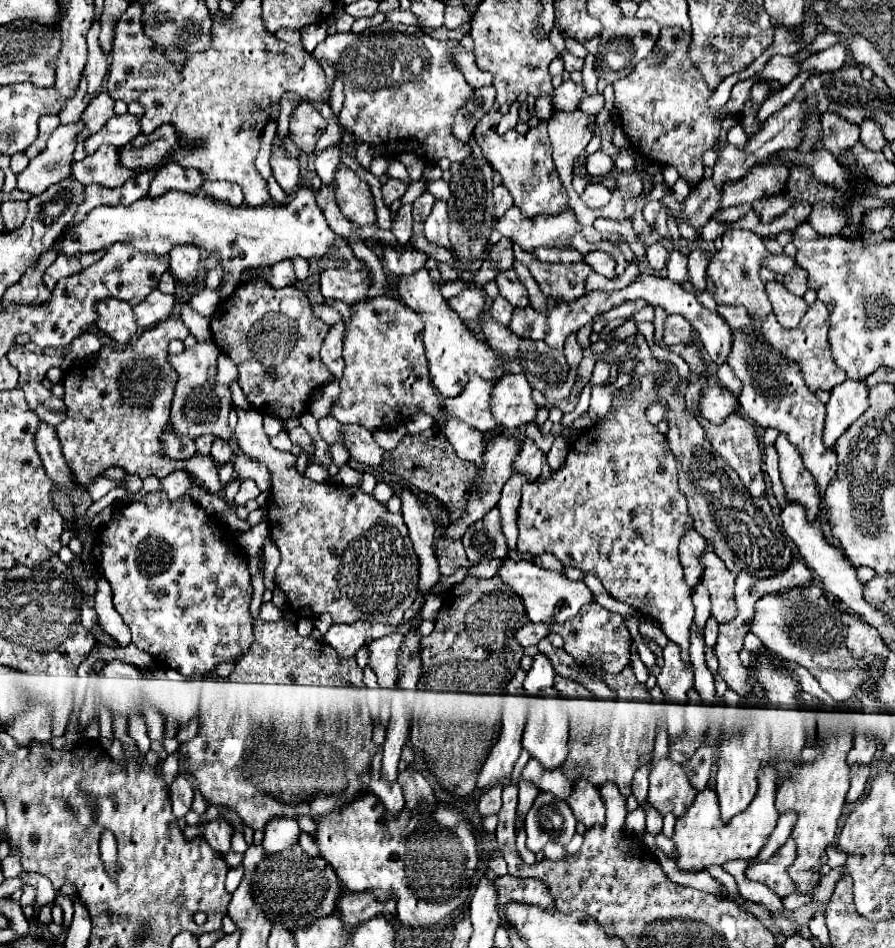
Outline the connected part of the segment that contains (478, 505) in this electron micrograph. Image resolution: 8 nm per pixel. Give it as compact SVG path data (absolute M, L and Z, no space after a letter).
M502 434L494 436L488 442L484 454L484 468L482 468L482 500L474 500L474 504L470 504L470 508L466 510L466 516L450 524L444 536L462 538L462 534L472 522L482 518L498 504L502 486L512 474L512 462L514 456L518 454L518 446L520 446L518 438L510 438Z

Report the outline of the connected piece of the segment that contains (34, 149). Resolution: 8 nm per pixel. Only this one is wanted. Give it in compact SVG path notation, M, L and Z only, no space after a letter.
M42 116L42 118L38 120L38 126L40 126L38 138L36 138L36 142L26 150L26 154L28 154L30 158L34 158L38 152L42 152L42 148L46 148L46 140L48 140L48 136L54 132L54 128L60 126L60 118L58 118L58 116Z

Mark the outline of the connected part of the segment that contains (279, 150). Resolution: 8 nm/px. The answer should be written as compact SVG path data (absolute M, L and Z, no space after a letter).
M280 138L278 146L272 152L270 158L270 166L272 166L272 176L278 180L278 184L282 186L282 190L286 194L292 194L296 184L298 184L298 160L294 160L292 156L286 154L284 150L284 142Z

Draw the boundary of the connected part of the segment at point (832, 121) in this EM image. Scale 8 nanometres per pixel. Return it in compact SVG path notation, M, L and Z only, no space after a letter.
M822 116L822 134L820 142L814 146L814 150L826 148L834 154L834 158L840 158L844 152L852 150L858 144L858 126L846 124L846 120L838 120L838 116Z

